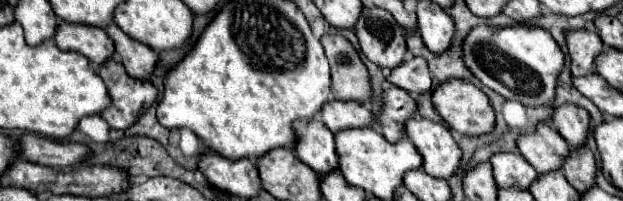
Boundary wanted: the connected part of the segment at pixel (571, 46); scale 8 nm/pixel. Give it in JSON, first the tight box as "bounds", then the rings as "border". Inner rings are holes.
{"bounds":[564,28,604,76],"border":[[[594,28],[582,30],[568,30],[564,32],[568,56],[570,56],[570,70],[572,76],[586,76],[594,72],[594,58],[604,48],[600,36]]]}

